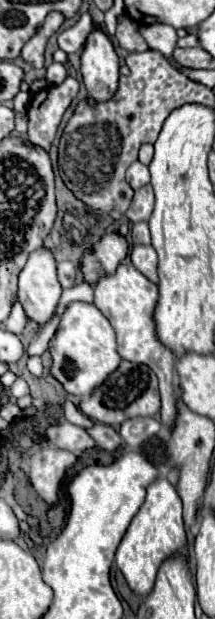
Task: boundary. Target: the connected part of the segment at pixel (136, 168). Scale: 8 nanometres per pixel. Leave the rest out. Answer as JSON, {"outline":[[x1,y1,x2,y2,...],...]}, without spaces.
{"outline":[[133,162,129,168,127,168,127,182,131,184,133,190,149,184,151,176,149,176,149,168,141,162]]}

